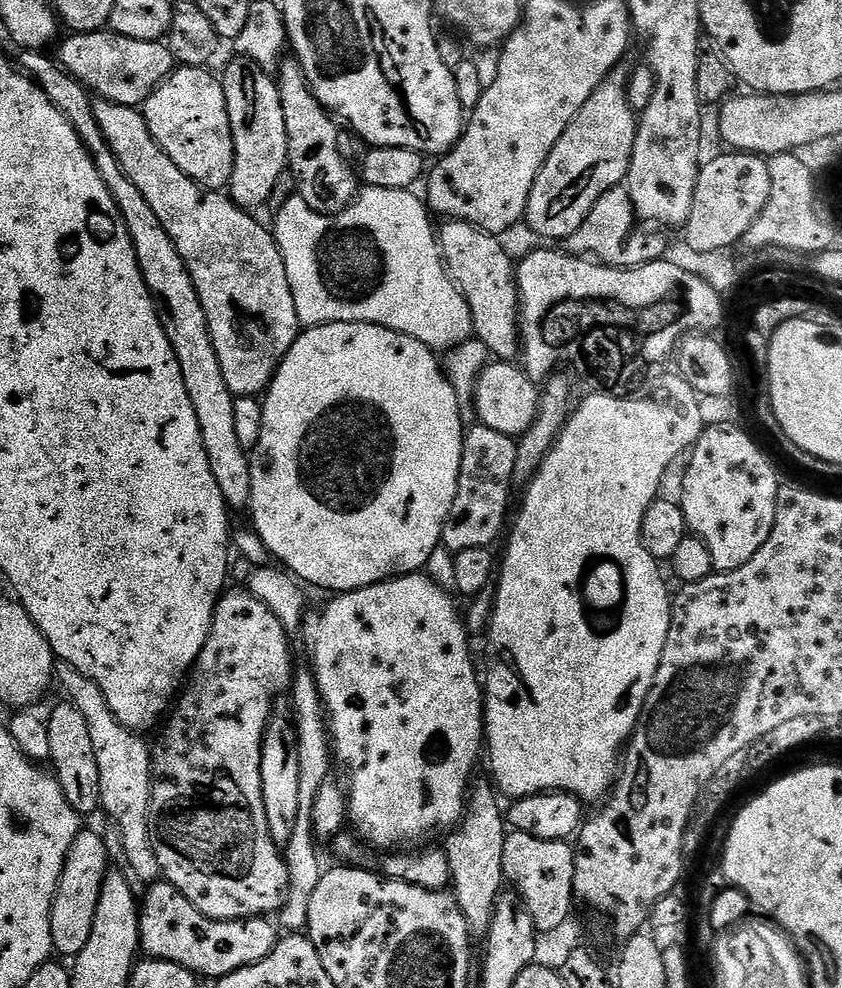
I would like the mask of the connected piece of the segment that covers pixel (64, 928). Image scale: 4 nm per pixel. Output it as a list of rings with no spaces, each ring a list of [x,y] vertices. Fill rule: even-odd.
[[[88,830],[79,832],[66,854],[64,869],[56,887],[56,896],[52,899],[50,930],[52,931],[52,946],[57,953],[61,952],[68,958],[74,958],[80,953],[82,946],[90,942],[90,930],[94,930],[94,910],[98,910],[98,894],[102,894],[102,882],[109,870],[108,848],[104,845],[103,838],[96,832],[88,832]]]

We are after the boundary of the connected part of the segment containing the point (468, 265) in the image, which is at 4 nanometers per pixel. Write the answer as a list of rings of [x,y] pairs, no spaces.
[[[461,220],[441,223],[438,228],[440,253],[453,282],[466,298],[472,315],[472,335],[481,340],[497,361],[512,362],[521,355],[520,295],[516,285],[516,264],[504,249],[499,235],[483,232]]]

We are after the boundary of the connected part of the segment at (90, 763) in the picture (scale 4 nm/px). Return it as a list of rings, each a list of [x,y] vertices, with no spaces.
[[[70,702],[63,703],[46,716],[50,734],[50,768],[62,786],[66,802],[74,806],[79,816],[88,818],[101,811],[98,758],[94,758],[94,746],[90,739],[90,730],[86,726],[86,718],[82,718],[82,710],[78,710]]]

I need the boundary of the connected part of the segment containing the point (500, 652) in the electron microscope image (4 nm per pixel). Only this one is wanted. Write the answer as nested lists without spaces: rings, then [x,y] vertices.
[[[679,374],[668,376],[656,388],[656,396],[644,396],[641,400],[628,400],[624,396],[613,396],[611,394],[591,394],[584,401],[575,405],[574,411],[568,418],[568,425],[562,430],[562,434],[558,438],[558,442],[554,442],[554,450],[550,450],[550,454],[546,454],[546,462],[542,462],[542,466],[538,470],[538,474],[530,483],[523,489],[524,501],[520,504],[520,513],[515,513],[514,519],[510,524],[508,536],[508,549],[505,550],[504,556],[502,552],[502,563],[498,568],[498,579],[495,581],[494,587],[496,590],[496,603],[492,609],[492,622],[488,626],[486,639],[488,639],[488,676],[486,672],[486,683],[483,685],[484,690],[484,730],[486,733],[486,764],[492,767],[490,773],[491,779],[494,781],[495,787],[499,789],[509,801],[521,800],[527,796],[534,794],[542,794],[543,792],[568,792],[572,796],[577,796],[581,802],[589,802],[588,800],[603,801],[605,797],[611,793],[612,786],[616,782],[618,769],[622,764],[622,753],[632,738],[632,731],[636,728],[638,718],[642,714],[642,706],[646,702],[646,698],[650,694],[650,686],[654,682],[654,674],[658,674],[658,666],[662,662],[662,650],[666,646],[666,634],[670,634],[670,614],[672,613],[672,597],[669,596],[666,586],[664,585],[664,576],[660,572],[661,565],[650,554],[650,550],[646,550],[644,539],[642,538],[642,522],[646,510],[650,510],[650,506],[658,498],[656,492],[660,488],[660,483],[664,480],[664,475],[668,472],[668,467],[695,444],[696,439],[701,436],[706,427],[706,419],[704,420],[704,412],[700,409],[702,403],[701,397],[685,382],[684,377]]]

